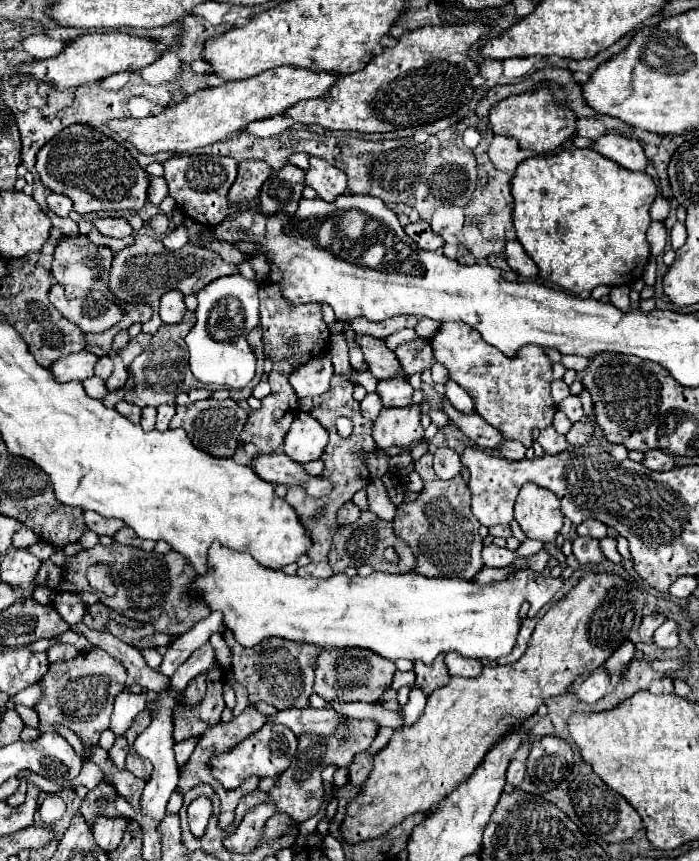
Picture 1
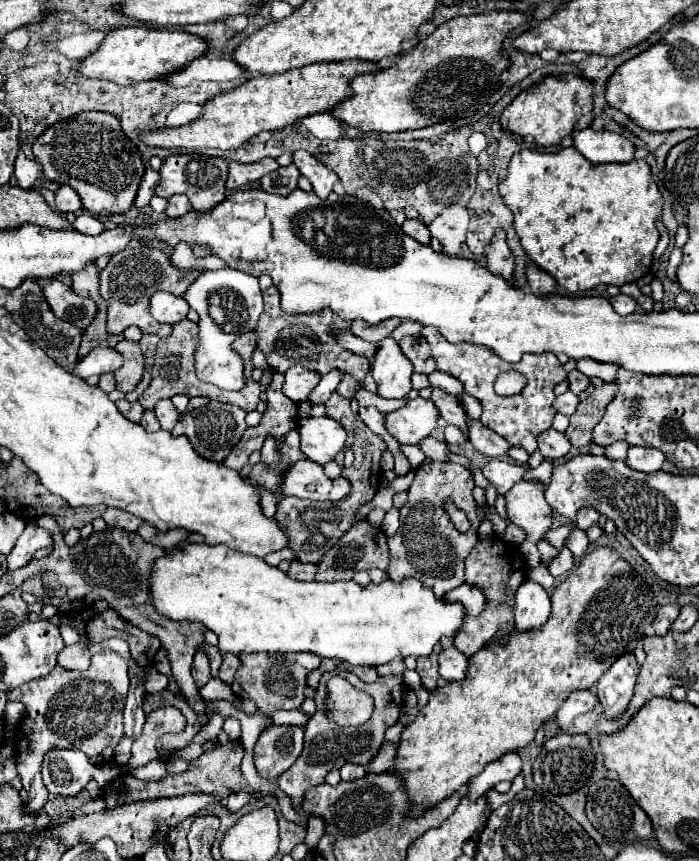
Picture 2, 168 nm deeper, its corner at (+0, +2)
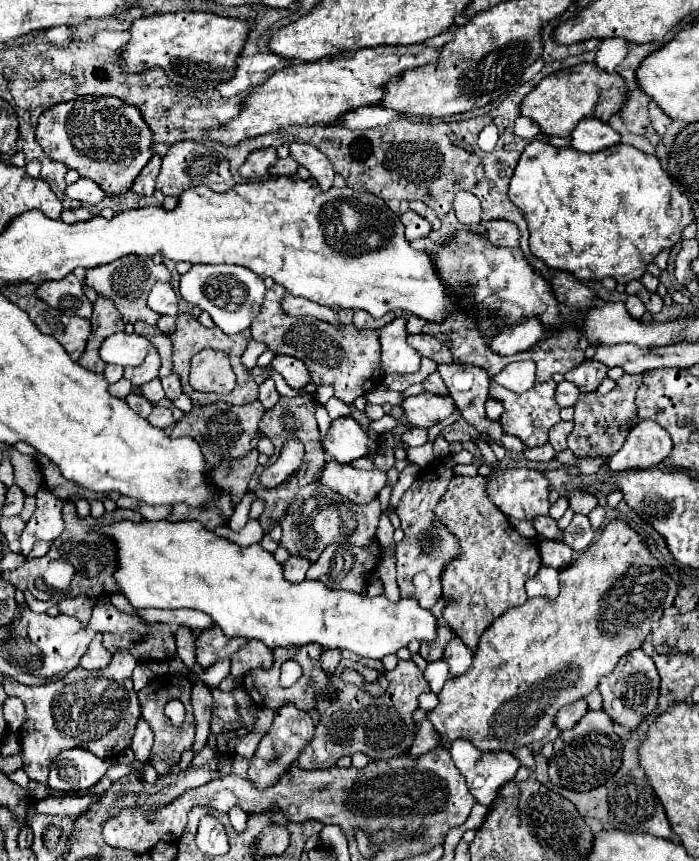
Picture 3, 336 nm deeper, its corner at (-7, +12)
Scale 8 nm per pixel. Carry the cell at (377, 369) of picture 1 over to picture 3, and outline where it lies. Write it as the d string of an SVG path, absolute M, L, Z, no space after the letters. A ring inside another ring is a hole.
M285 293L283 301L281 301L281 309L291 315L291 317L303 317L303 315L311 315L315 319L321 319L321 321L329 321L333 325L339 325L339 319L337 319L337 313L329 307L321 307L317 303L311 303L311 301L305 301L303 297L293 297L291 293Z

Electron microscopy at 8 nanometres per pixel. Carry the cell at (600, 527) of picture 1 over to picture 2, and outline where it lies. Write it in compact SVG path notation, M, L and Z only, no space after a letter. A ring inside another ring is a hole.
M592 507L580 509L580 511L578 511L578 517L576 517L576 527L582 529L582 531L586 531L588 527L592 527L592 525L598 523L598 517L600 517L598 511L592 509Z

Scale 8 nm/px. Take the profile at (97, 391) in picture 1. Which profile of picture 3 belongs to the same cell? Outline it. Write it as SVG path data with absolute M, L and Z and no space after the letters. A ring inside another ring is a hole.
M159 379L157 381L151 381L149 385L143 385L139 389L141 389L141 395L145 395L149 401L159 401L159 399L165 397L165 391L163 391Z

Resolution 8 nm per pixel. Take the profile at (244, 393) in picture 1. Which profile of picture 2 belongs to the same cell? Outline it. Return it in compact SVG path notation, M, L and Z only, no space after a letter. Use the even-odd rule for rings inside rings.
M182 319L180 323L172 325L172 335L170 337L164 337L158 341L158 347L156 347L156 353L154 353L154 365L152 365L152 381L150 381L150 387L138 397L138 403L144 407L144 409L154 409L156 401L160 399L170 399L174 397L176 393L184 393L188 397L194 397L194 395L206 395L206 397L212 397L216 401L224 401L224 403L232 403L232 405L240 405L244 407L244 411L252 411L256 409L258 401L260 401L260 383L252 379L252 371L254 371L254 363L252 363L252 353L256 349L256 333L250 331L250 333L244 333L238 341L234 341L234 349L242 355L244 359L244 367L246 367L246 387L240 389L240 391L222 391L218 387L212 387L208 383L202 383L196 379L194 375L194 347L196 347L196 323L188 321L188 319Z

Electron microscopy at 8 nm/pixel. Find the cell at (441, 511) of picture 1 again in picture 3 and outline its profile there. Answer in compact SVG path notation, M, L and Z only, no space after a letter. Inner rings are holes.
M451 461L431 463L429 469L421 473L421 479L405 491L395 511L401 519L401 529L405 533L405 537L397 543L395 551L397 583L401 589L401 597L417 599L423 609L431 609L441 597L441 569L445 567L445 561L449 561L449 557L457 557L457 539L449 535L449 531L437 521L437 517L433 517L433 509L453 477L453 465L455 463Z

